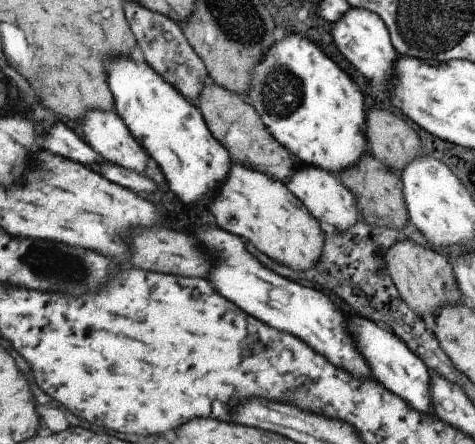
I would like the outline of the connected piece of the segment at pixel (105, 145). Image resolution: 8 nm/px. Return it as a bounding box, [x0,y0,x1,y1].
[82,112,151,174]

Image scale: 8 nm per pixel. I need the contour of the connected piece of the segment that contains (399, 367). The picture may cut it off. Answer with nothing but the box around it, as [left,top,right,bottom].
[347,316,432,412]

